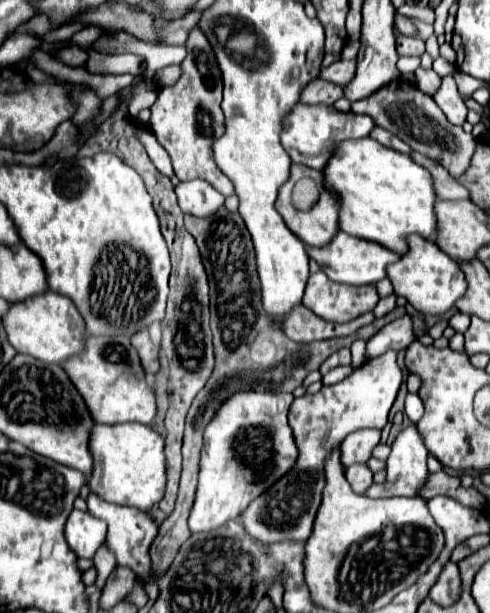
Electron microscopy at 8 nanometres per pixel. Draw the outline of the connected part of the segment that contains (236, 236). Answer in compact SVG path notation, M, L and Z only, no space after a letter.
M225 209L211 217L193 217L185 215L185 227L195 237L203 265L209 277L211 287L211 331L213 331L213 345L215 345L215 371L207 385L197 393L193 405L187 413L185 421L185 439L183 439L183 473L179 485L179 497L175 511L171 517L163 521L159 533L151 545L151 571L155 575L163 575L171 563L175 561L181 545L189 539L187 533L187 517L195 499L197 475L199 475L199 459L203 447L203 431L209 421L215 417L217 409L239 391L263 391L263 393L291 393L295 387L303 383L307 373L319 369L319 365L337 349L349 347L353 339L371 339L381 327L385 327L391 319L403 317L405 307L395 307L381 319L375 319L371 325L359 329L357 335L339 337L331 341L317 341L317 343L295 343L283 333L275 333L271 325L267 325L267 317L263 317L263 307L259 301L259 277L255 269L255 251L249 237L249 231L239 213L229 215Z

